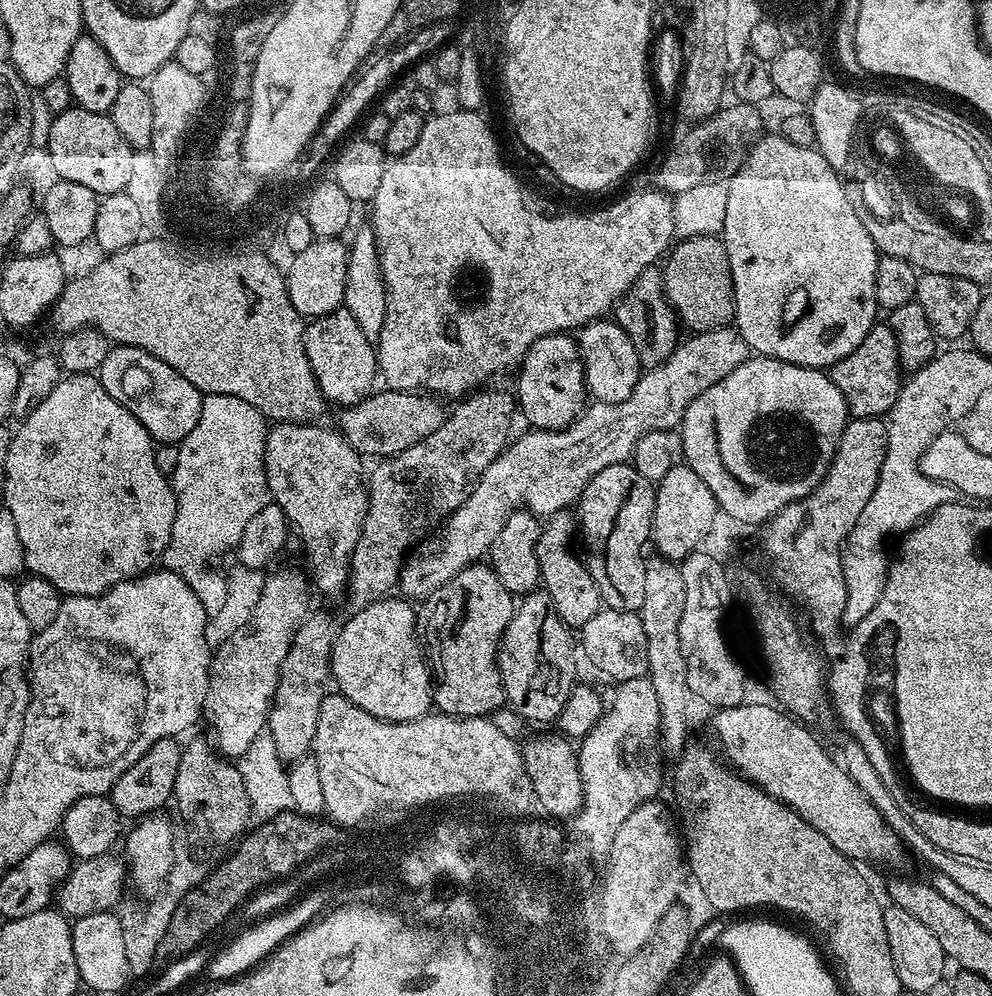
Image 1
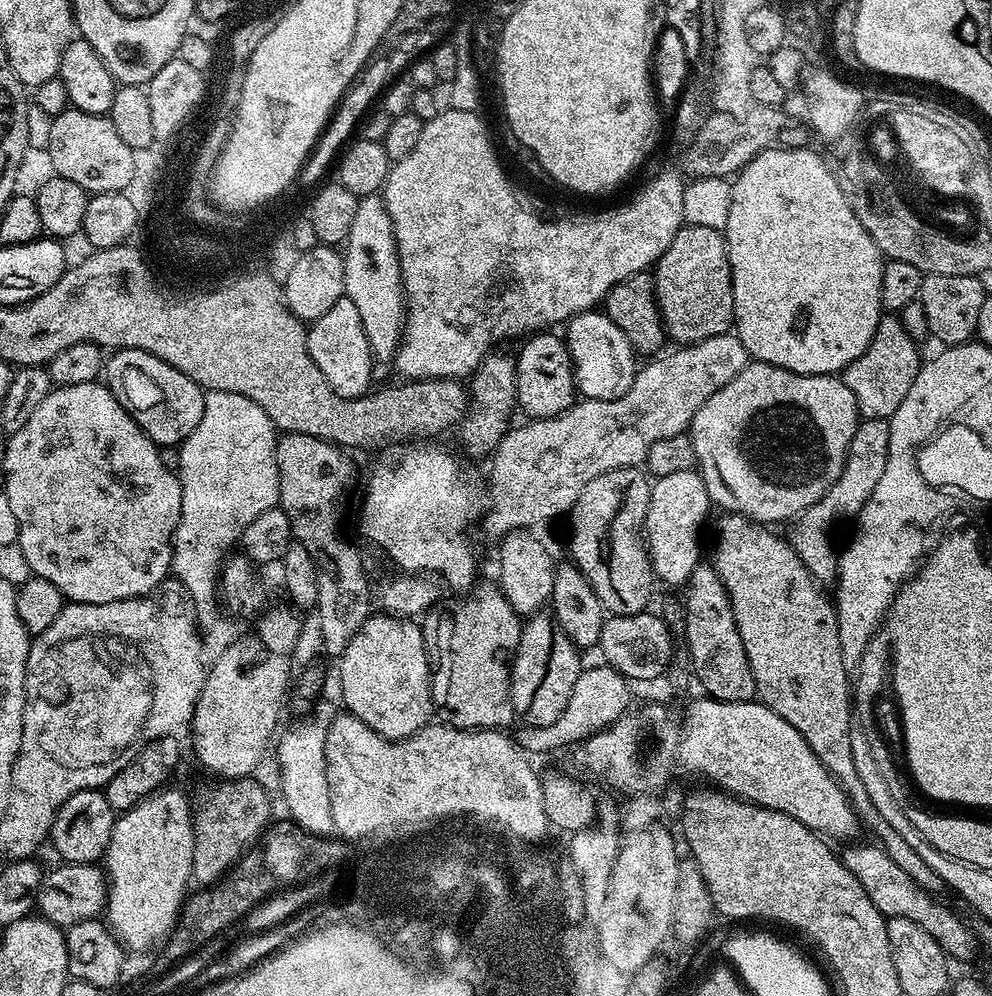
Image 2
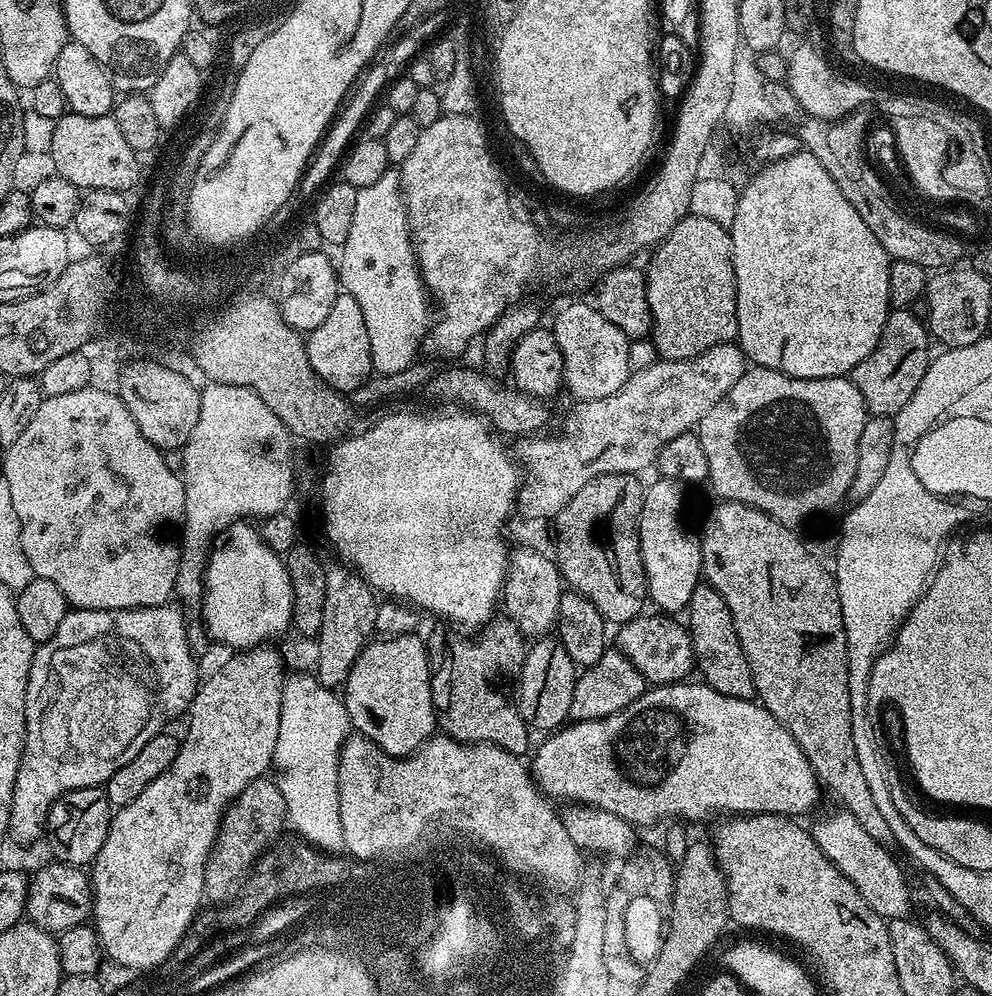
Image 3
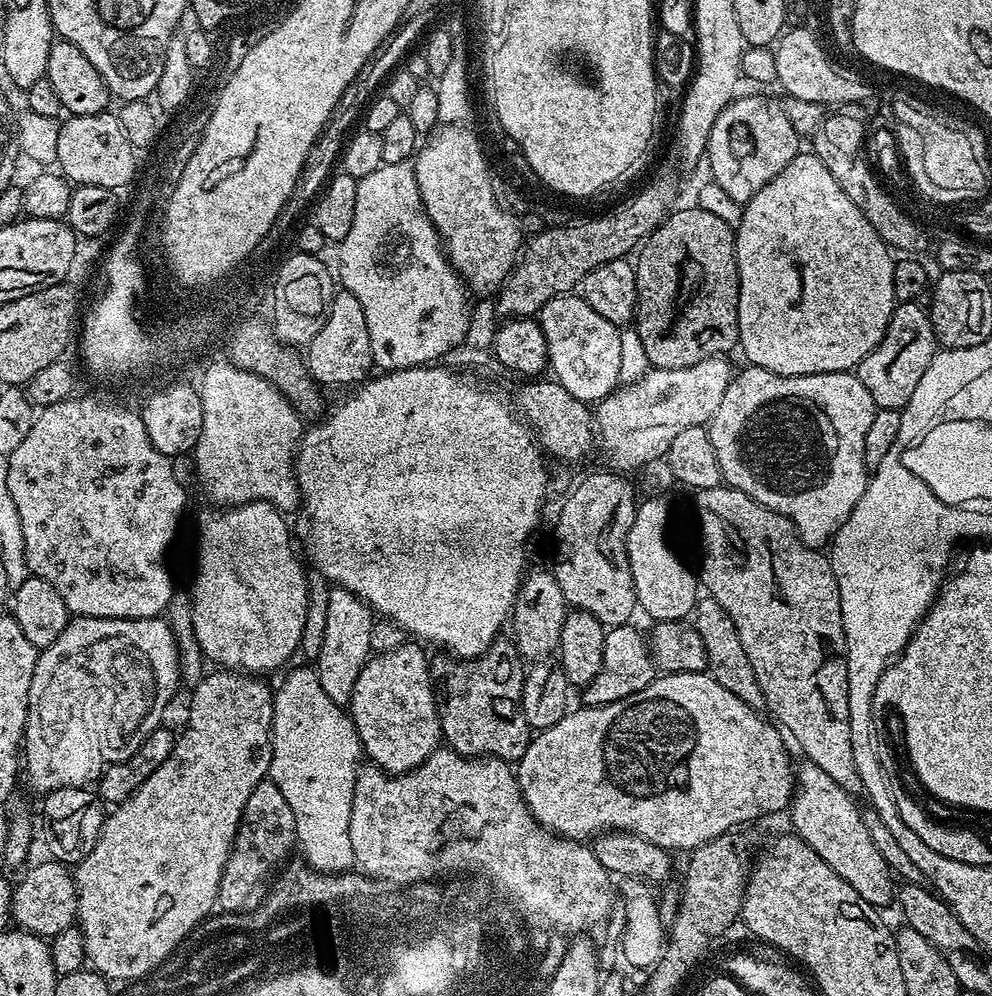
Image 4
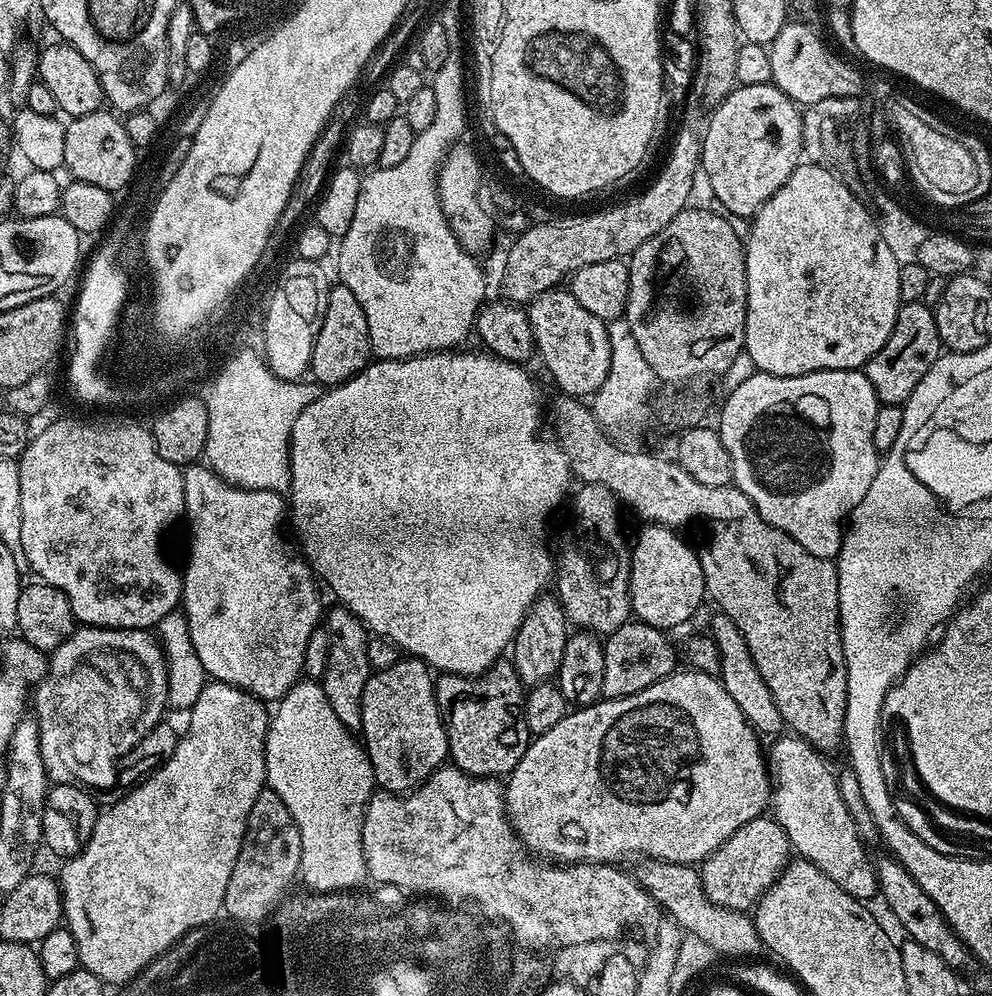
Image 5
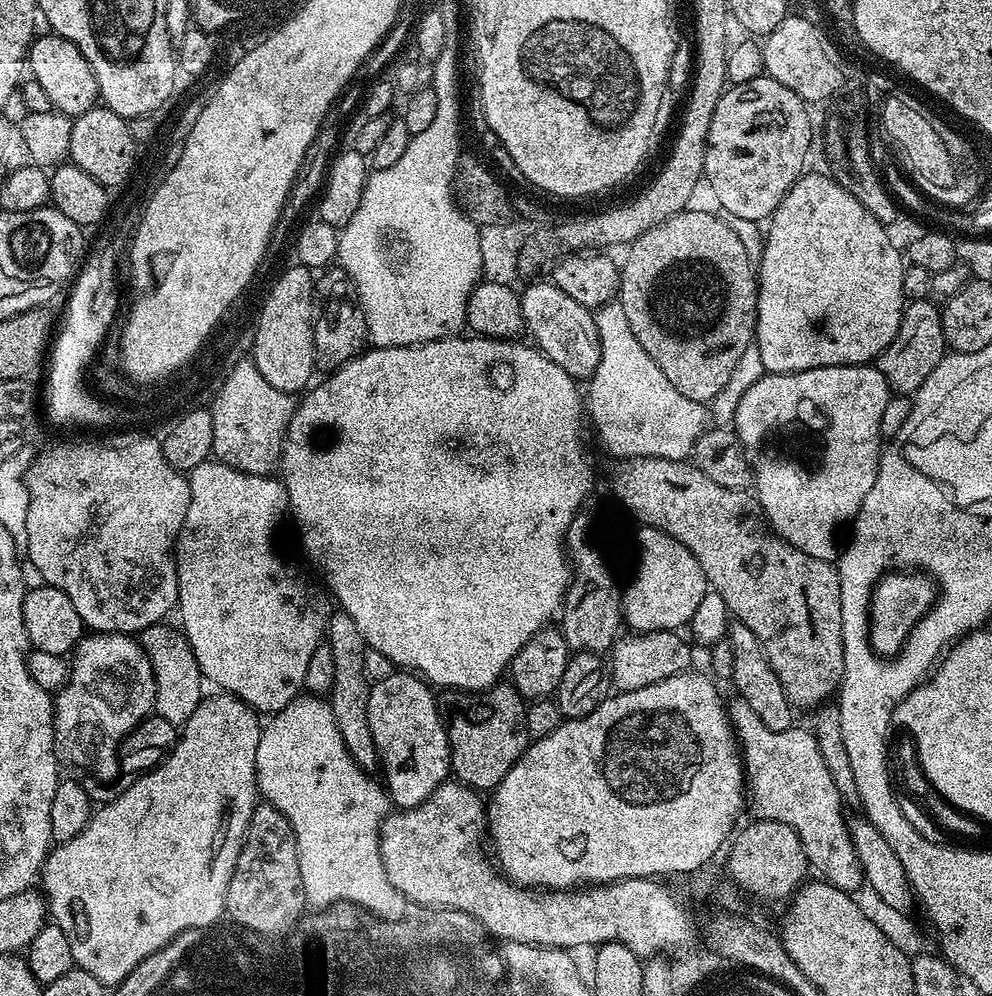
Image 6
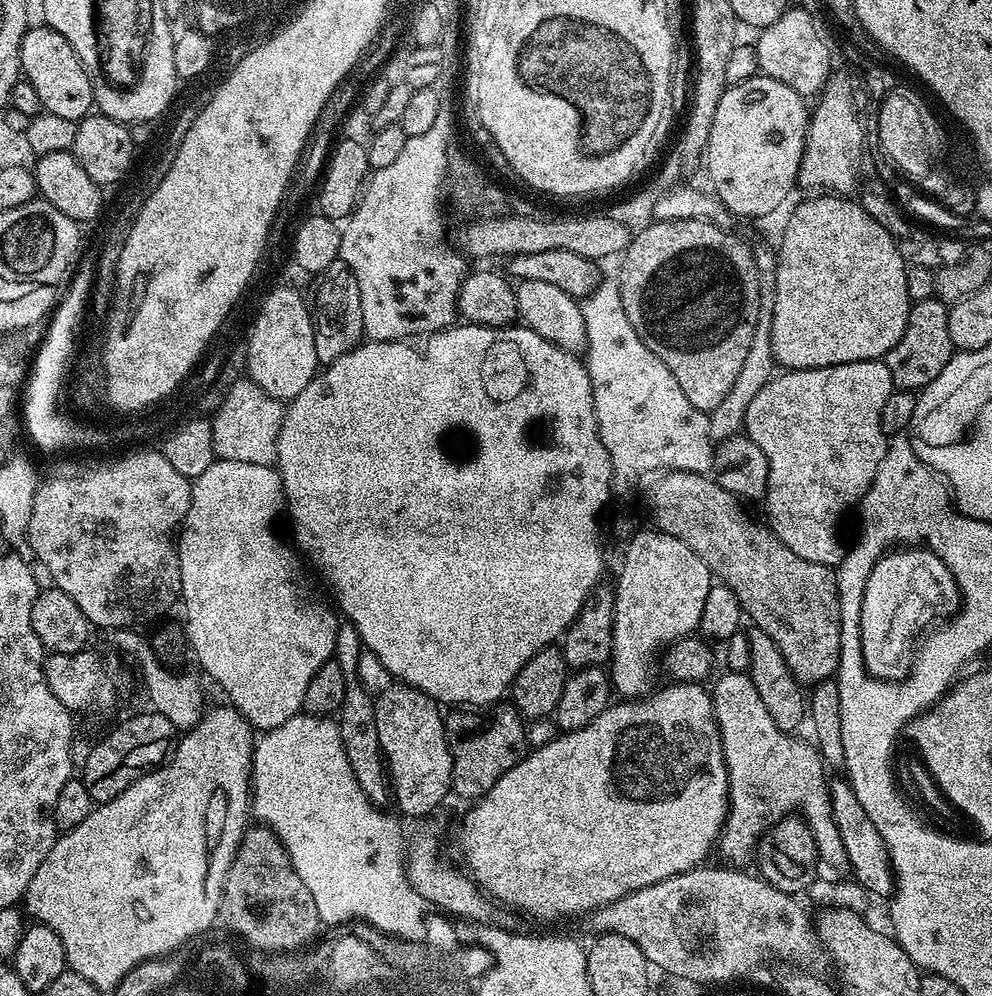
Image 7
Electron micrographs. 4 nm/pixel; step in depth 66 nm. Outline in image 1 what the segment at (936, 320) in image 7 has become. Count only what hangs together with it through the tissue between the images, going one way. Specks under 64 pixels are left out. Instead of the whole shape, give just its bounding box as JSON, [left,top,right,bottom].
[830,322,902,418]

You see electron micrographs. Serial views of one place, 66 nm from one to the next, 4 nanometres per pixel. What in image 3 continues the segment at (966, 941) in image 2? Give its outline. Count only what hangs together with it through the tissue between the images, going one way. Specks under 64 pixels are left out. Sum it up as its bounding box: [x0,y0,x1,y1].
[811,810,908,921]

